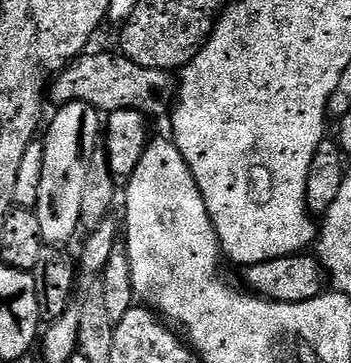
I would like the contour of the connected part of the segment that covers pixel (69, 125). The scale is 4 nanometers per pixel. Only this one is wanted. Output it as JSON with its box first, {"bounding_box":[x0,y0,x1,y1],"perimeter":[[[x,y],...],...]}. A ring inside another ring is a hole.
{"bounding_box":[36,101,85,247],"perimeter":[[[79,101],[62,105],[43,133],[43,180],[39,182],[36,215],[46,246],[61,247],[79,233],[85,172],[81,160],[85,154],[85,128],[79,123]]]}

